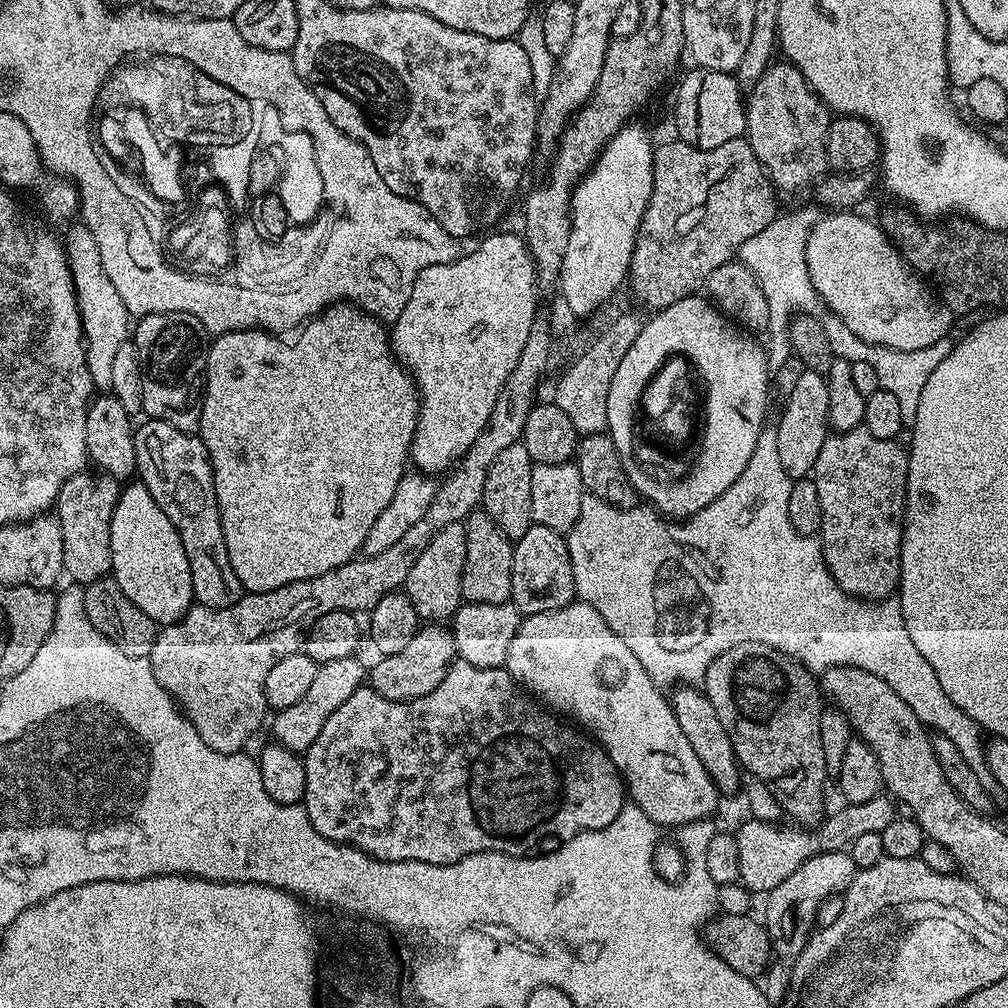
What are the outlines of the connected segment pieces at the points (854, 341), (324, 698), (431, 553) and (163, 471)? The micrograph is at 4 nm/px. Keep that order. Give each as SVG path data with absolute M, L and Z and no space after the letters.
M828 318L823 321L823 325L829 338L833 342L838 342L839 359L847 360L849 364L870 362L870 366L874 366L874 370L878 373L881 388L885 388L887 392L894 394L894 398L904 402L911 415L916 415L918 412L918 401L922 398L922 386L926 386L926 378L934 374L938 362L942 362L942 358L946 358L946 354L950 354L952 349L952 344L947 339L943 339L934 342L934 346L926 346L926 350L910 350L909 352L890 350L886 346L878 346L858 338L858 334L854 334L854 330L850 330L850 326L846 326L846 322L841 320Z
M351 656L319 665L314 683L306 690L306 694L302 694L294 706L281 708L271 717L270 728L272 724L272 732L276 735L273 736L275 743L286 746L291 752L307 752L314 738L322 734L322 726L326 726L330 714L334 714L334 710L338 710L338 706L342 706L342 702L346 702L346 698L350 698L350 694L354 694L354 690L365 683L366 668L358 661L356 656Z
M463 523L451 524L434 534L430 546L422 550L418 562L410 566L410 574L406 574L406 582L402 585L402 591L408 595L410 602L414 602L414 610L420 615L421 621L444 622L456 615L462 603L462 566L466 566L466 530Z
M148 418L143 422L145 424L141 428L139 425L134 432L138 480L146 486L146 490L150 490L150 498L154 498L158 506L162 506L162 514L166 514L174 530L178 530L182 550L186 550L186 558L190 562L193 601L207 608L234 606L234 602L238 602L241 596L245 595L245 590L238 582L238 574L234 574L234 566L230 566L230 558L226 554L226 538L222 534L220 507L212 477L212 463L208 461L206 446L199 435L183 432L161 420Z

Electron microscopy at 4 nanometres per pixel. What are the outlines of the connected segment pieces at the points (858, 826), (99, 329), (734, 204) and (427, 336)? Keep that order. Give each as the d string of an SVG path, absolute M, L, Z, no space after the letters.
M886 794L875 796L868 802L843 805L844 808L838 809L834 814L829 813L820 824L811 828L782 828L775 823L762 822L751 818L745 819L745 823L735 831L735 837L738 844L738 862L739 862L739 881L744 887L754 894L767 894L778 884L788 878L790 874L798 870L799 866L808 859L820 855L823 852L841 852L845 851L852 844L854 838L865 834L882 834L882 832L898 816L895 810L893 799Z
M78 222L68 232L66 253L68 268L72 275L72 285L76 291L76 301L80 311L80 320L84 324L84 349L86 350L86 366L90 366L90 378L93 389L110 389L110 366L114 362L114 350L129 339L130 332L124 327L130 323L126 305L118 290L114 290L106 270L102 267L102 256L98 254L98 244L94 242L94 234L84 223Z
M672 138L669 144L657 143L652 153L652 169L654 170L652 193L640 219L640 229L636 235L628 267L628 280L630 285L632 284L633 290L636 291L637 298L646 307L652 308L651 310L659 310L687 296L697 295L707 285L710 274L714 274L714 270L718 270L718 266L733 263L734 257L739 253L742 242L746 242L746 238L754 238L754 234L758 234L758 230L766 230L766 226L770 226L770 222L775 220L778 215L778 209L776 209L776 200L772 197L774 189L766 175L766 169L760 165L760 159L756 157L754 150L748 147L748 141L744 138L722 142L722 146L718 146L714 150L695 148L679 138Z
M495 232L488 234L493 236L486 237L473 252L465 251L449 264L426 266L418 274L410 298L402 306L402 314L390 324L392 353L412 373L416 391L420 393L420 413L410 460L425 474L447 473L474 446L474 438L484 431L490 414L494 414L494 402L498 402L506 378L518 366L530 330L538 323L536 267L524 237L512 232Z

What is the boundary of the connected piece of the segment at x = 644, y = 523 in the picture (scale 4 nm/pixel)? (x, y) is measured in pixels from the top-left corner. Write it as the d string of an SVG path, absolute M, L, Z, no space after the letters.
M768 422L758 434L754 454L750 454L750 462L746 462L746 470L742 474L742 478L738 478L738 482L734 482L734 486L730 486L730 490L726 490L726 494L714 498L714 502L710 502L710 506L698 510L698 514L687 517L683 522L669 522L652 506L649 508L643 508L643 506L616 508L613 504L602 502L596 496L585 494L582 498L582 514L578 514L578 522L574 522L574 526L566 534L577 597L583 603L594 606L594 610L598 610L598 614L602 614L606 626L610 626L610 630L614 630L614 634L618 634L618 638L622 638L622 642L626 642L626 646L630 646L630 650L634 650L634 658L638 658L638 662L642 662L646 674L650 674L650 678L658 686L672 683L672 685L680 686L695 685L697 682L703 681L706 670L710 666L710 662L714 662L714 658L726 654L726 650L734 650L734 646L743 644L765 644L771 648L777 648L780 652L805 664L809 672L813 674L822 674L827 668L837 668L838 666L850 666L858 670L866 670L866 674L875 674L878 678L882 678L882 682L886 682L886 686L890 686L890 690L894 690L894 694L898 694L898 698L902 698L902 702L906 702L906 706L910 706L910 710L914 710L914 714L918 714L918 718L924 723L925 728L950 738L950 742L954 742L955 748L962 753L962 758L966 758L970 770L974 770L974 774L978 774L978 779L982 782L982 786L986 786L993 801L1000 802L1000 799L1005 799L1006 793L1002 790L1002 786L990 772L990 766L986 766L984 757L986 740L982 735L980 725L974 722L974 718L970 718L970 714L958 710L958 706L954 706L954 702L950 702L950 698L946 698L946 690L942 690L938 677L934 675L934 666L930 666L930 662L926 662L926 658L922 658L922 654L918 654L914 642L910 642L910 634L906 634L906 622L902 618L899 599L889 598L883 602L871 604L848 596L836 585L834 578L828 572L828 567L824 565L824 552L820 548L819 539L816 536L798 534L798 530L794 530L794 526L790 526L788 507L790 506L790 490L793 483L793 477L788 476L786 470L782 470L782 462L778 458L776 424Z

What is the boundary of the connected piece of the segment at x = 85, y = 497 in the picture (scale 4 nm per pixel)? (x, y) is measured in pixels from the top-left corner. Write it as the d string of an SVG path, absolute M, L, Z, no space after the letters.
M85 470L74 474L58 490L58 498L54 505L54 514L62 526L62 558L64 559L64 572L69 576L69 581L83 586L103 580L112 571L112 555L110 554L110 518L116 505L118 495L118 481L113 476L95 474L91 476L91 471Z

